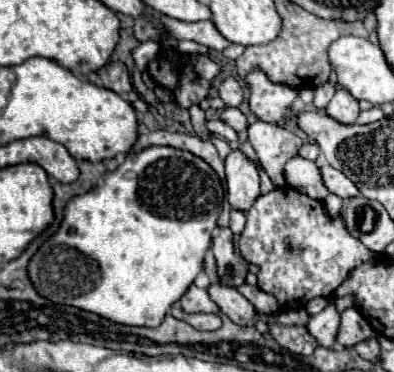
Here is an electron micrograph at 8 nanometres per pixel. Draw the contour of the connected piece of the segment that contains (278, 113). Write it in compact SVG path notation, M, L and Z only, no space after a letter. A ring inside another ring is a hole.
M261 69L249 71L245 83L251 91L249 105L257 119L273 125L283 125L289 117L293 101L299 97L299 89L273 83Z

